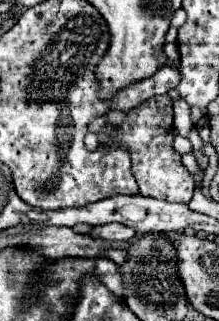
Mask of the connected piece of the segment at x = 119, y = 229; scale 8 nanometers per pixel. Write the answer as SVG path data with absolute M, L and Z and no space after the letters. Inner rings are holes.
M102 225L90 231L90 237L102 241L130 241L134 237L134 229L126 229L124 225Z

